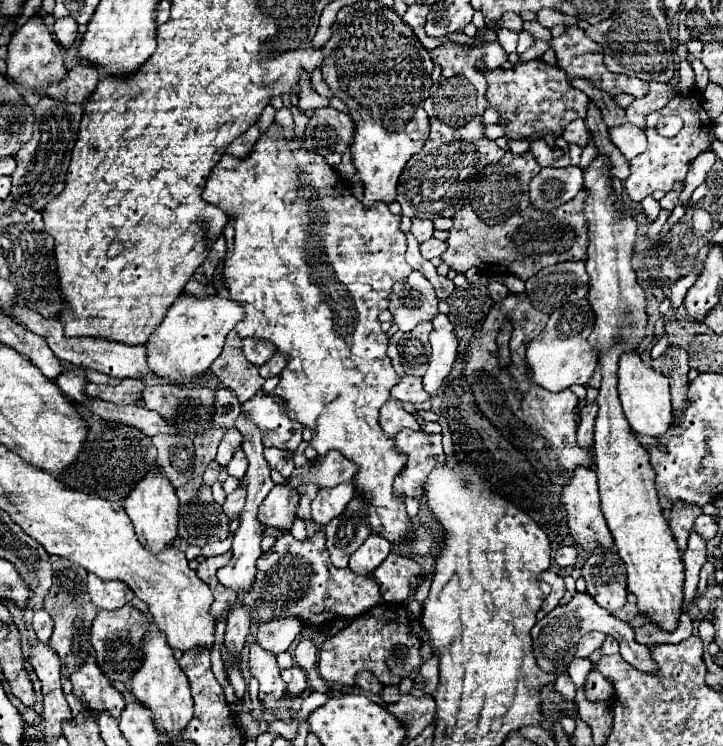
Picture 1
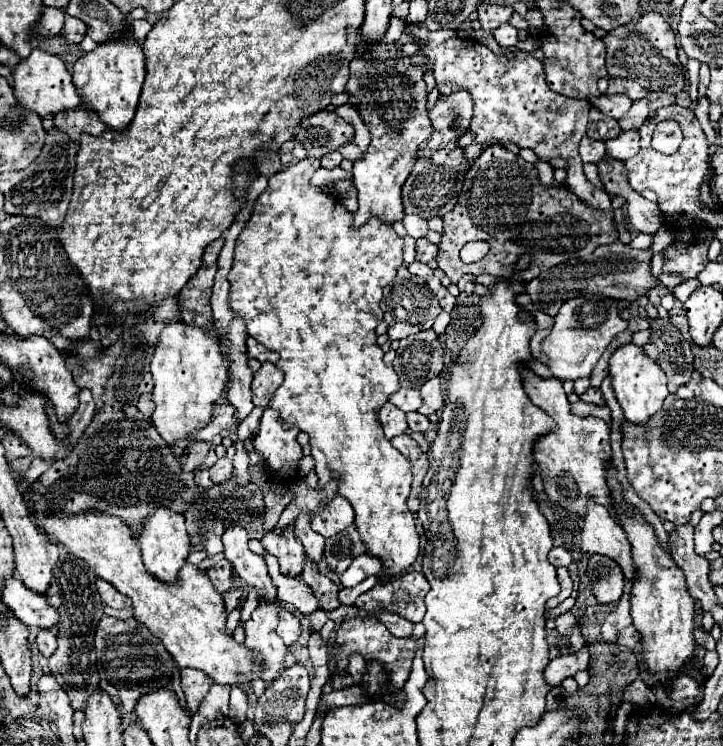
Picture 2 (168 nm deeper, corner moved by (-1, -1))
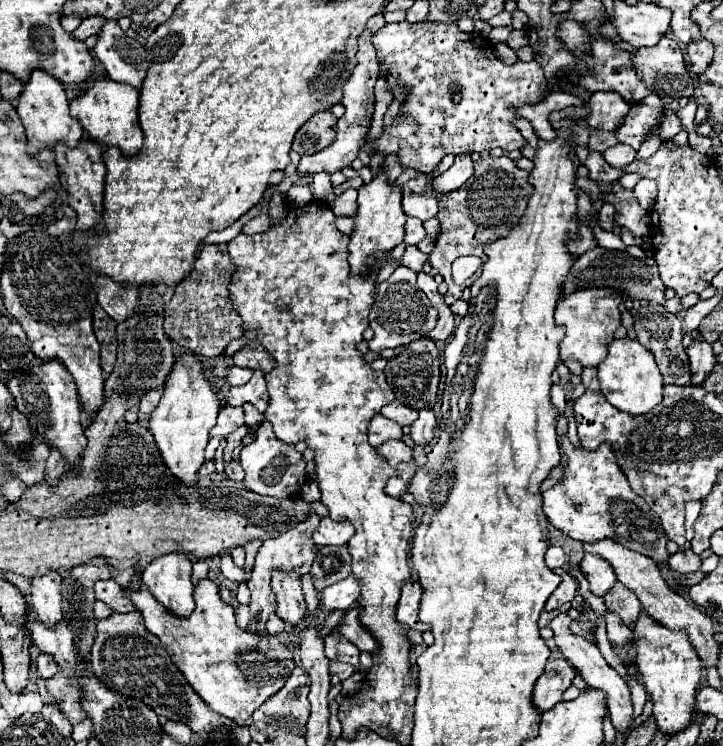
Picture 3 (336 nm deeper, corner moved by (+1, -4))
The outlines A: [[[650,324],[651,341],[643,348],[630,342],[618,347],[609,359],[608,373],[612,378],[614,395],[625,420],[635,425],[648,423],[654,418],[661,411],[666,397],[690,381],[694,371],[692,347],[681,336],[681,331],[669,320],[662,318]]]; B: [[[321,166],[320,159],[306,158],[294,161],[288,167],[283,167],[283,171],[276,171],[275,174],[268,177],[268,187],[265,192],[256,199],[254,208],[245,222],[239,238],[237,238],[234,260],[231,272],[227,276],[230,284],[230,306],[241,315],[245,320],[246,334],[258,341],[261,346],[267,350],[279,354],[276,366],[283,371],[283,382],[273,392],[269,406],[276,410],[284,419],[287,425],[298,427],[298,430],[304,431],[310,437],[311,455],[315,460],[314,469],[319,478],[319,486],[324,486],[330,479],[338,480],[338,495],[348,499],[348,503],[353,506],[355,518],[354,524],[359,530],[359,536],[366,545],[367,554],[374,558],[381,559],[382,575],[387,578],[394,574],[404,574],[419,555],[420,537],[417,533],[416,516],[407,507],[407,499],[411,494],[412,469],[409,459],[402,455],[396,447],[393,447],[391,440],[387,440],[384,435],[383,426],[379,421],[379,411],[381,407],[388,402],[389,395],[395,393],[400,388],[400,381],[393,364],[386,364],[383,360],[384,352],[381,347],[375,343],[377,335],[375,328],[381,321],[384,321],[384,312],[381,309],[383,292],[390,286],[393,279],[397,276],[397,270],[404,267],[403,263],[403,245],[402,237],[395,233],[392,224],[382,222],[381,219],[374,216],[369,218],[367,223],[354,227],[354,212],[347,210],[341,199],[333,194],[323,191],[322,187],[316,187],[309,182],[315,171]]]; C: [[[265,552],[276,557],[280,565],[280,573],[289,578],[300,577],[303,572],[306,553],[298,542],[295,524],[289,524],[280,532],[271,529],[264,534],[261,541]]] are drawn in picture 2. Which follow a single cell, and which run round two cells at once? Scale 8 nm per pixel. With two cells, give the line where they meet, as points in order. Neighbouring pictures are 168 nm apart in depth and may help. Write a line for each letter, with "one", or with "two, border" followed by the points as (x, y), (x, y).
A: two, border (642, 348), (665, 374), (667, 389), (670, 392)
B: one
C: one

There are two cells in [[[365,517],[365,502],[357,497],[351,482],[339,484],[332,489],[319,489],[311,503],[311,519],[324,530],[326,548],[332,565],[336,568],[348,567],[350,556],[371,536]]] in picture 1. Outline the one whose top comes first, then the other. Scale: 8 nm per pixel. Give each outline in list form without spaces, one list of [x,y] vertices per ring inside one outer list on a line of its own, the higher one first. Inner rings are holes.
[[[351,482],[339,484],[332,489],[319,489],[311,503],[311,519],[318,526],[325,527],[333,518],[344,513],[355,494]]]
[[[355,494],[344,513],[322,528],[330,560],[336,568],[348,567],[350,556],[371,536],[365,517],[365,502]]]

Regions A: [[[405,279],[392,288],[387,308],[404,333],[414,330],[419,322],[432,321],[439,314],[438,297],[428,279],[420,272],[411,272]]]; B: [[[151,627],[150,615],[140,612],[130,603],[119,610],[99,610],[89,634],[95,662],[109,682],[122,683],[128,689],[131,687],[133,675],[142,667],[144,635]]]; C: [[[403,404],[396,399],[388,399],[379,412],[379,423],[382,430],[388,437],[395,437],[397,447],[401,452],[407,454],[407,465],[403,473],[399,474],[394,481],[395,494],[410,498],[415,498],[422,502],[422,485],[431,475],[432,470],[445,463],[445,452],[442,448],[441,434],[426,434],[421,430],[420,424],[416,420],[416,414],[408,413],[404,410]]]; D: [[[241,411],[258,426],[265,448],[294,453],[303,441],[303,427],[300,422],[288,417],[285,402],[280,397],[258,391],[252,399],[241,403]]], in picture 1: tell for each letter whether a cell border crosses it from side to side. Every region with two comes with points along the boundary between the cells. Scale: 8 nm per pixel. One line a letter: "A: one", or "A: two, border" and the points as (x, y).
A: one
B: one
C: two, border (419, 429), (403, 428), (395, 434), (395, 437)
D: one

